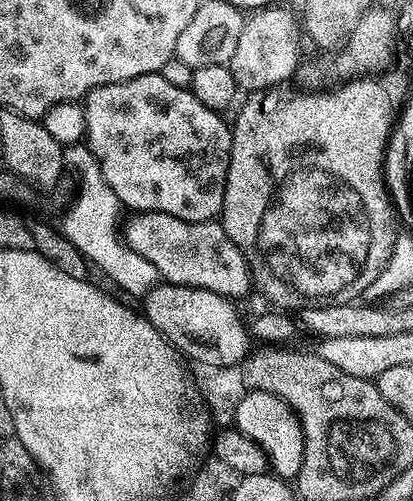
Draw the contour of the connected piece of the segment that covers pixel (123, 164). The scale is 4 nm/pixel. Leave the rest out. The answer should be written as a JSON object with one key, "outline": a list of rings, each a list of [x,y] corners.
{"outline":[[[161,73],[132,77],[112,85],[97,87],[84,100],[85,142],[104,173],[104,181],[116,193],[123,208],[134,213],[155,211],[180,217],[180,221],[208,223],[217,220],[224,205],[226,174],[230,164],[232,127],[208,105],[200,105],[193,91],[176,89]]]}

